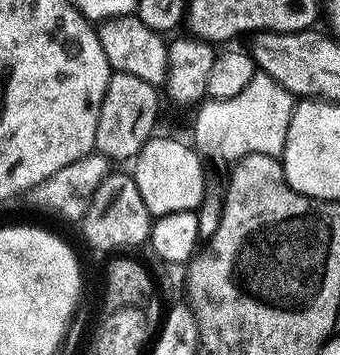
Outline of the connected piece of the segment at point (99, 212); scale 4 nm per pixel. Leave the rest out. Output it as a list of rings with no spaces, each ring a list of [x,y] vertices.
[[[115,171],[105,178],[105,182],[93,196],[93,202],[89,205],[79,228],[85,232],[86,243],[101,253],[133,251],[136,245],[144,246],[148,242],[151,218],[147,203],[143,203],[143,195],[139,195],[139,187],[135,187],[128,172]]]

